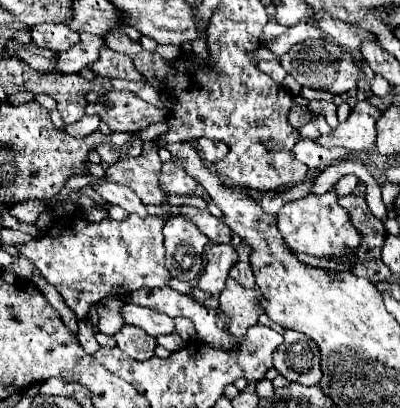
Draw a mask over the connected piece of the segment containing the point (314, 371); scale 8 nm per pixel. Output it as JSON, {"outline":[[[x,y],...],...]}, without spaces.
{"outline":[[[287,330],[285,340],[273,352],[273,366],[281,376],[305,386],[321,382],[321,354],[317,342],[301,332]]]}

